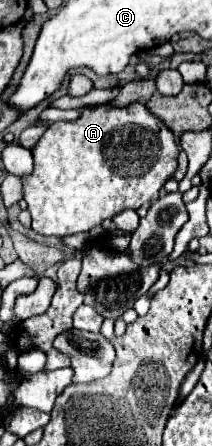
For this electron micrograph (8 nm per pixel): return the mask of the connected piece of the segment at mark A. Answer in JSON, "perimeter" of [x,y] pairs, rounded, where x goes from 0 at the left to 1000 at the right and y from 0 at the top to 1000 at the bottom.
{"perimeter":[[[637,229],[590,242],[467,233],[448,242],[401,242],[363,269],[231,283],[146,345],[165,377],[137,395],[108,395],[108,444],[156,484],[146,511],[175,525],[325,529],[420,520],[486,493],[533,489],[599,466],[646,471],[750,444],[750,426],[835,377],[844,323],[816,296],[797,296],[797,287],[778,287],[778,278],[759,278],[759,269],[741,269],[675,233]]]}

